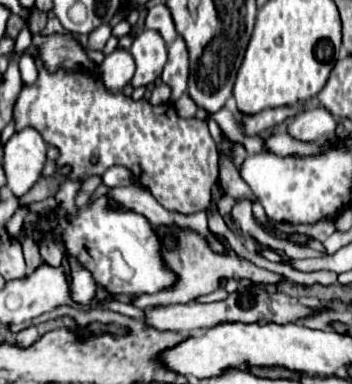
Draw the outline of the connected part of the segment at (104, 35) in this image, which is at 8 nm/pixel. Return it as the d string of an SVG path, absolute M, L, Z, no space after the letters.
M105 24L105 26L99 26L95 32L89 34L89 48L91 50L103 50L103 46L107 44L107 40L111 38L111 26Z

